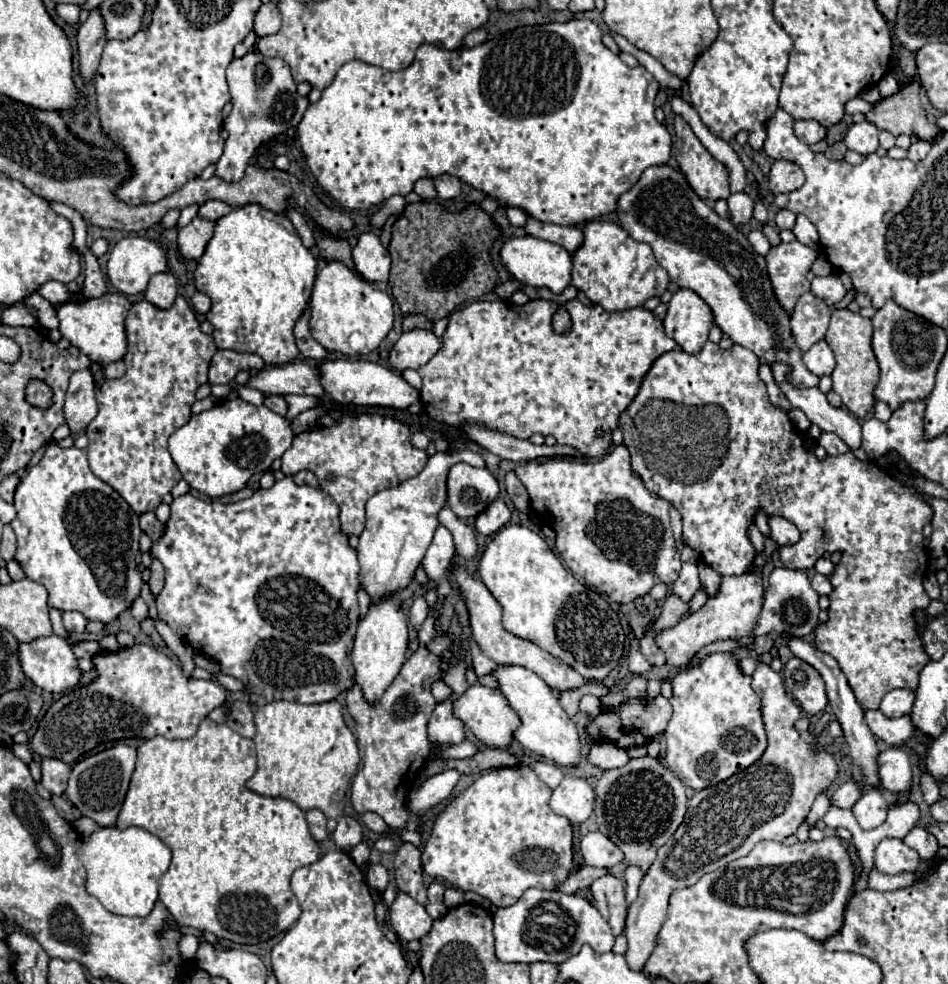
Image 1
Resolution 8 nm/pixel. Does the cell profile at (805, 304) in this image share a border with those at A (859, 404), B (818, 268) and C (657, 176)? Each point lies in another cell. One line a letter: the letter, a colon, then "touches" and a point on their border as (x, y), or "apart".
A: touches (828, 323)
B: apart
C: touches (793, 336)

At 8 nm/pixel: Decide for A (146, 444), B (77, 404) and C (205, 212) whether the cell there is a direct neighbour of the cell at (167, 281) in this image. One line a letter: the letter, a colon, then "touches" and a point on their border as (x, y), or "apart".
A: touches (159, 308)
B: apart
C: apart

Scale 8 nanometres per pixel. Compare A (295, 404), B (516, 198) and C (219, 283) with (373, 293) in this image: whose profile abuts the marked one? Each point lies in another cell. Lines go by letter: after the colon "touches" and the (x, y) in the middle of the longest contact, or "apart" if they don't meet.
A: apart
B: apart
C: touches (312, 287)

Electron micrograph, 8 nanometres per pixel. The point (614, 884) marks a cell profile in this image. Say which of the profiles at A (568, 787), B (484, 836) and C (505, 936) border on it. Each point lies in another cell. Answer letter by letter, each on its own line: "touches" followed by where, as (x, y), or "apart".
A: apart
B: apart
C: touches (604, 918)

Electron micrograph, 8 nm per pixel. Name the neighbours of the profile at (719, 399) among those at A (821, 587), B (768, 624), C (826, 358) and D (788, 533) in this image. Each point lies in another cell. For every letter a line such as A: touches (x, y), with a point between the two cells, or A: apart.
A: touches (831, 585)
B: touches (794, 568)
C: apart
D: touches (791, 523)

